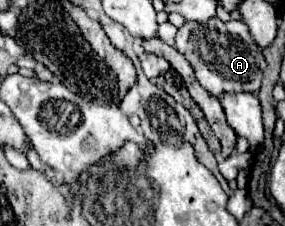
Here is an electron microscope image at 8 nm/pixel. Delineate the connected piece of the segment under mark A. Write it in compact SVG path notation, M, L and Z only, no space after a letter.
M211 18L211 22L203 24L185 22L177 30L175 48L191 62L197 80L213 96L221 96L223 92L257 92L261 86L263 54L241 20L221 22L219 18Z

